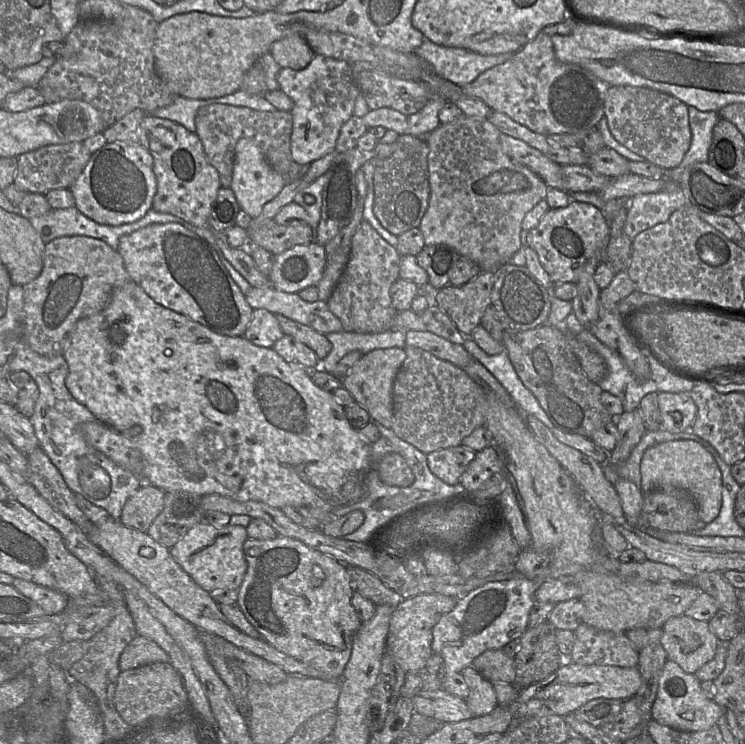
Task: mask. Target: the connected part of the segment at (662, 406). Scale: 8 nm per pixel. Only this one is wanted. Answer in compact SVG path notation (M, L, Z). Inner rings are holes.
M658 392L658 407L660 428L671 433L690 430L697 415L697 406L689 392Z

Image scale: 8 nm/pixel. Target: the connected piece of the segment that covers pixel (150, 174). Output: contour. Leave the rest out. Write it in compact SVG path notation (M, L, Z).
M108 142L91 157L70 186L75 206L93 221L117 226L141 219L153 206L157 191L153 157L140 143Z

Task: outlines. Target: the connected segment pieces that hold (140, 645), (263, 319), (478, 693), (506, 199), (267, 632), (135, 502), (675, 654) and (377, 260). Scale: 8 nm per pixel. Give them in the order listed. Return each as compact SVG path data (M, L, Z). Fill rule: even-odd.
M136 635L120 656L120 671L155 662L170 662L169 655L153 640Z
M260 308L253 309L252 320L243 336L257 346L273 348L283 335L276 315Z
M472 665L465 667L460 673L469 687L466 703L472 717L491 713L498 705L492 683L484 678Z
M462 115L452 122L439 125L427 137L431 194L419 226L425 245L448 245L461 257L477 264L482 271L495 271L509 263L522 246L520 233L526 213L545 199L548 191L548 186L539 176L504 153L500 135L501 131L487 118Z
M280 535L268 540L248 538L243 551L247 571L238 589L237 604L246 619L276 649L312 666L326 679L340 680L351 656L353 638L362 625L352 605L354 586L347 566L297 539Z
M144 481L139 490L125 503L120 522L136 530L148 533L155 518L162 512L165 492Z
M680 615L668 619L661 630L660 642L666 652L667 659L677 663L687 673L695 674L701 666L710 661L715 655L719 639L710 630L706 621Z
M363 220L352 237L351 250L344 272L327 301L330 311L342 322L346 331L378 333L391 328L398 311L393 307L390 288L398 279L401 255L372 227Z

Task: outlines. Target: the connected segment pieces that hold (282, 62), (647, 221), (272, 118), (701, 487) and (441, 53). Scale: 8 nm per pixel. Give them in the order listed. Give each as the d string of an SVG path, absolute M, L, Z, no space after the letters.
M291 34L275 41L269 53L282 68L304 69L315 56L315 52L301 34Z
M667 178L661 191L637 194L627 203L625 233L633 239L640 232L666 222L674 211L686 204L687 199L681 187Z
M212 103L198 110L195 124L195 133L203 144L209 163L218 171L222 187L231 186L236 145L242 138L250 138L258 144L268 163L285 178L286 183L300 178L307 170L308 166L300 166L292 158L293 117L290 112L278 109L265 112L247 107Z
M675 440L649 447L642 456L640 473L640 489L643 494L659 488L684 489L689 491L697 502L699 521L708 524L718 517L722 505L722 473L713 455L700 443L694 440Z
M429 39L415 49L438 76L462 87L473 82L484 71L506 62L514 53L482 55L464 48L435 44Z

